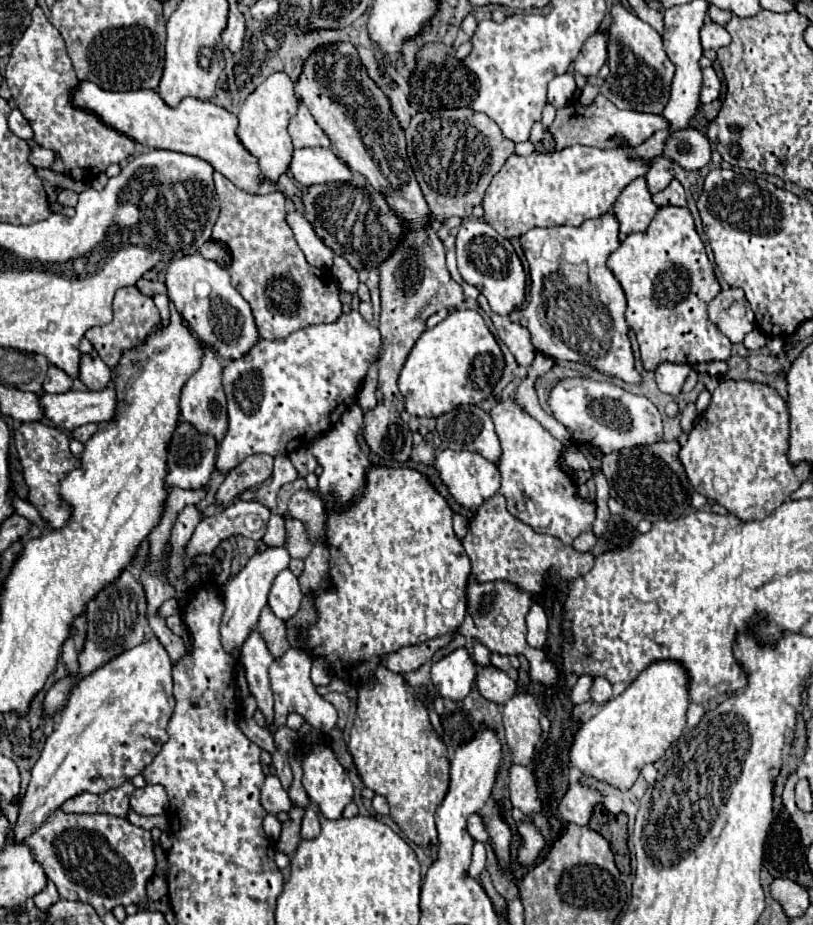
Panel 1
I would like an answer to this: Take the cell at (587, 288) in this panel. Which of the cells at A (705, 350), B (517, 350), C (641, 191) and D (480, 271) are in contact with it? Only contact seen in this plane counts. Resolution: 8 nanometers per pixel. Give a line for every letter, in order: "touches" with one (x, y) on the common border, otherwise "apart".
A: touches (619, 284)
B: touches (527, 330)
C: touches (619, 223)
D: touches (515, 308)

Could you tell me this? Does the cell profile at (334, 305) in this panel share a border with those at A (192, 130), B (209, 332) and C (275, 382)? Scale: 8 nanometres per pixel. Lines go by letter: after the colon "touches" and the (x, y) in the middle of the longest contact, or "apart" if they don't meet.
A: touches (240, 188)
B: touches (245, 300)
C: touches (301, 328)

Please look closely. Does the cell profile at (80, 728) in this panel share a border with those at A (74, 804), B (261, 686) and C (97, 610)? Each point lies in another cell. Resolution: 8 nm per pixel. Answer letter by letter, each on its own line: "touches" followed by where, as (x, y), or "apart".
A: touches (94, 793)
B: apart
C: touches (96, 668)

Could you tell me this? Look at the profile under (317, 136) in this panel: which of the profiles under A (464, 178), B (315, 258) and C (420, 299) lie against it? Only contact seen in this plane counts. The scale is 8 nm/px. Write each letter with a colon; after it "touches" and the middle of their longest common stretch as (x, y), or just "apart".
A: apart
B: apart
C: touches (315, 119)

